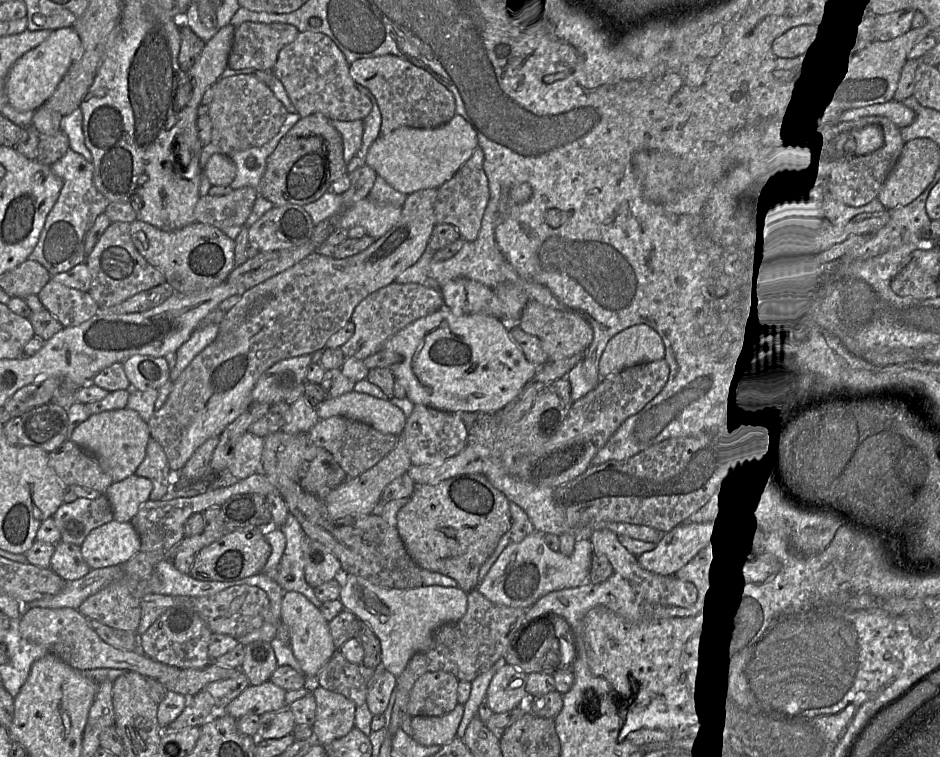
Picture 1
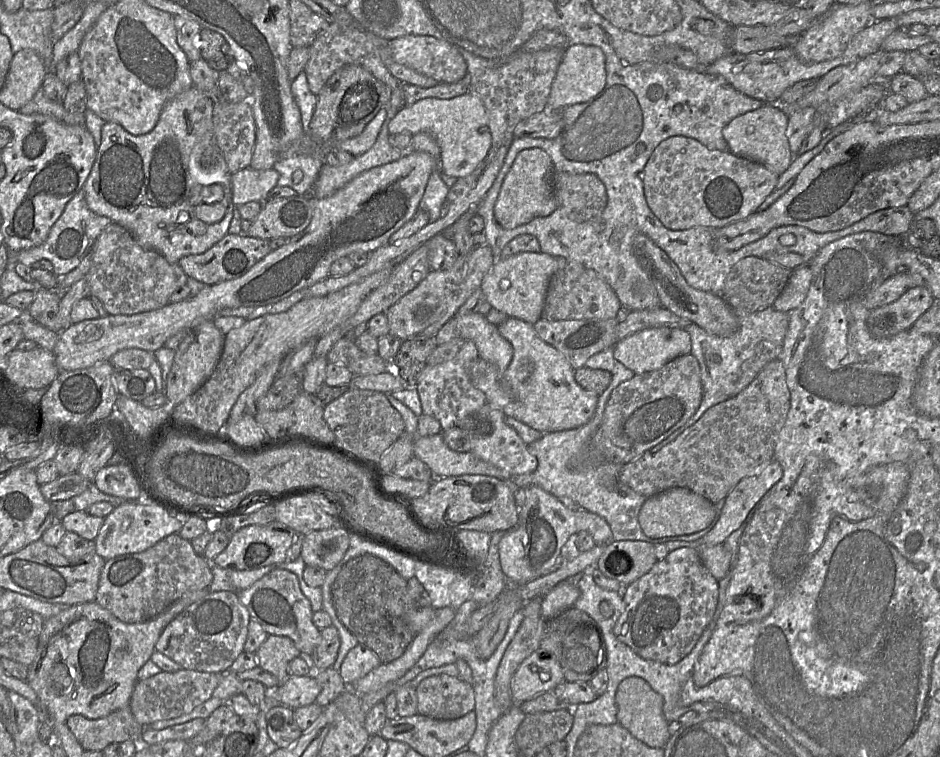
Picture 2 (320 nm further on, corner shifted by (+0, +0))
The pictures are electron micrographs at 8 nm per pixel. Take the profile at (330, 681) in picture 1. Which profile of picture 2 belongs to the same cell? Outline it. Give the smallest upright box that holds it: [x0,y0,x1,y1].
[237,568,321,656]

